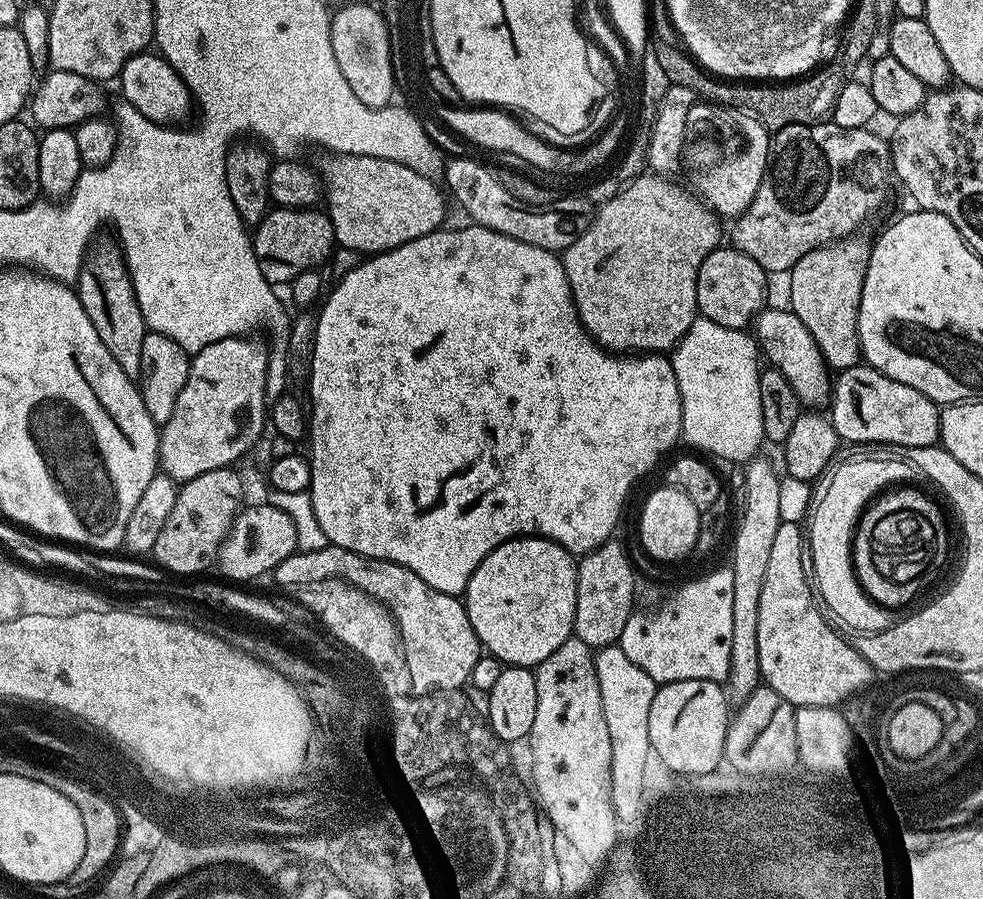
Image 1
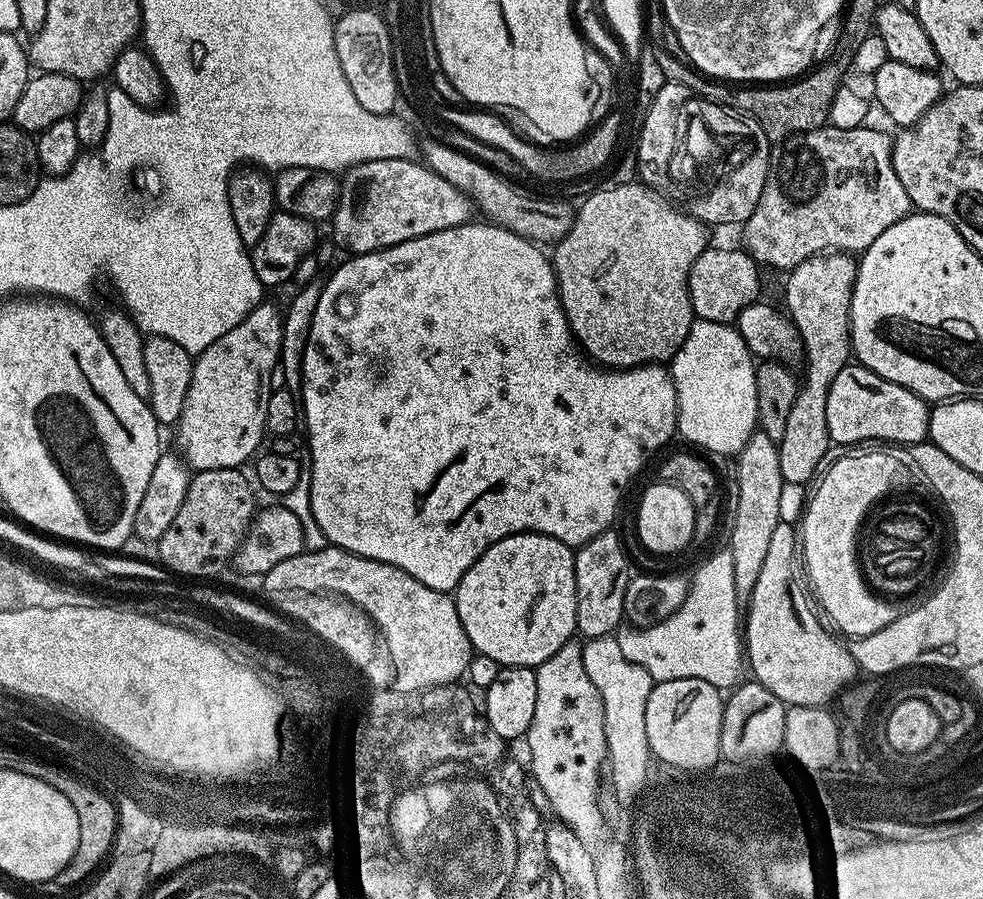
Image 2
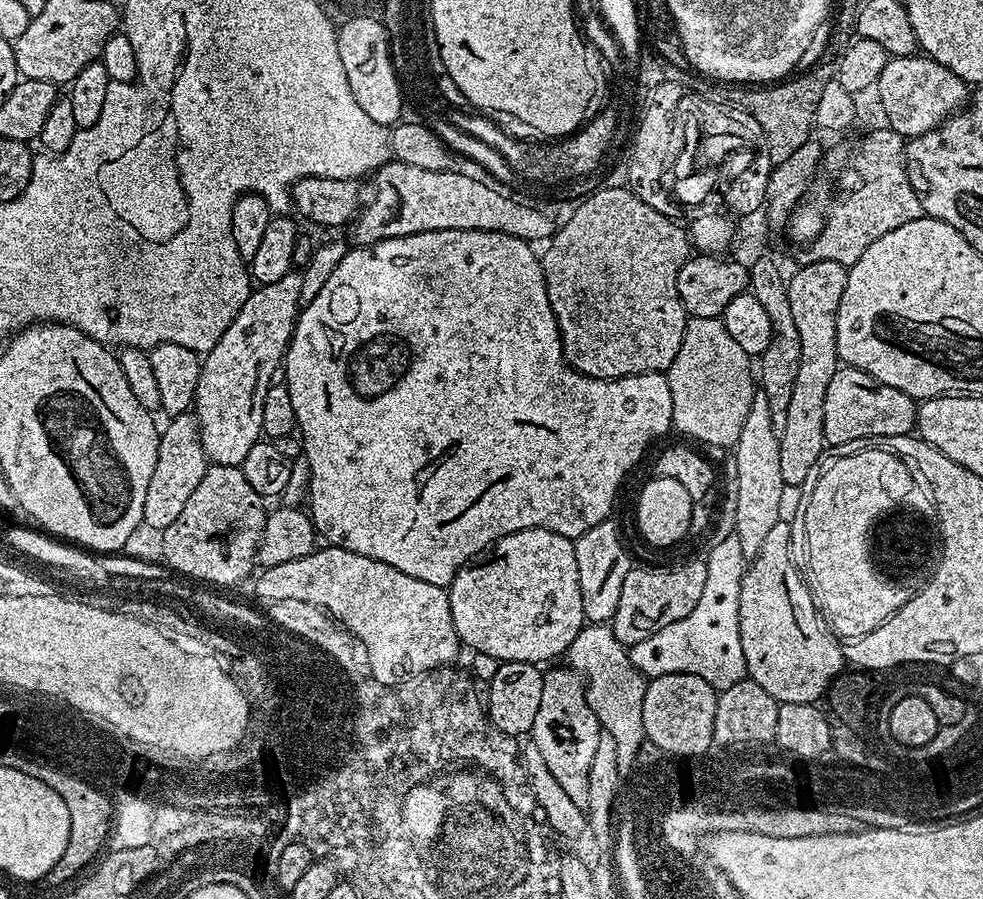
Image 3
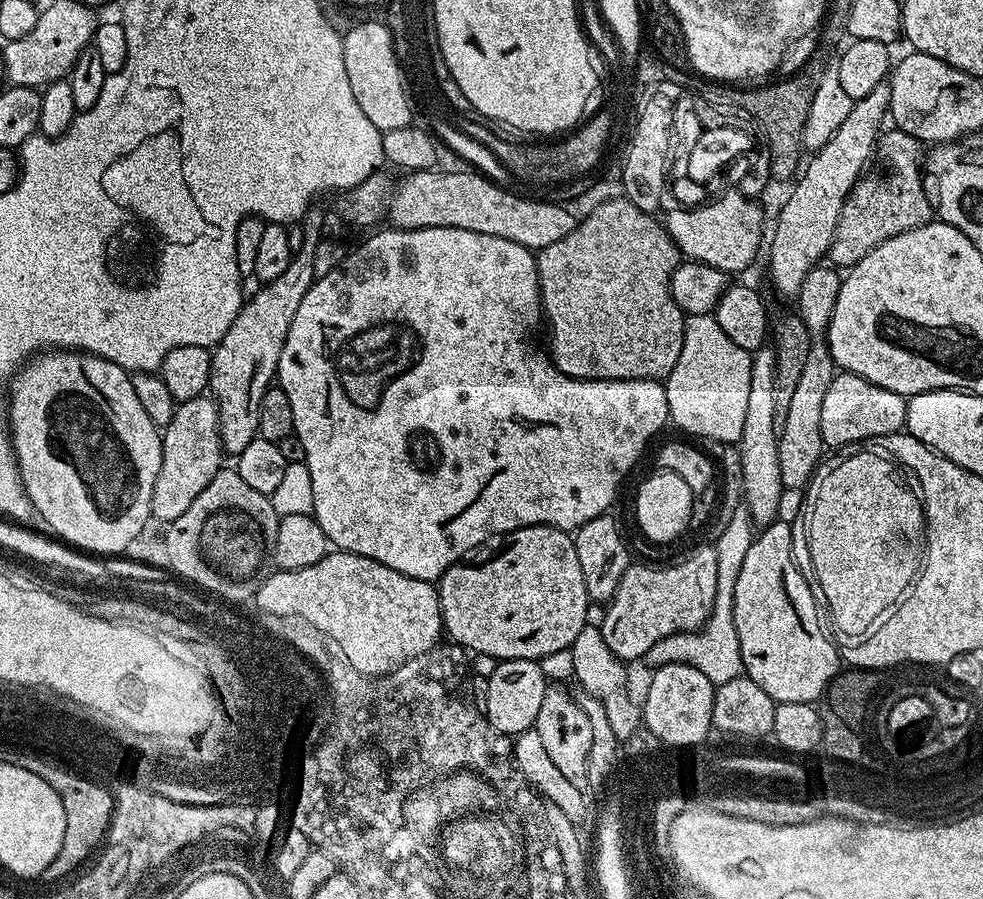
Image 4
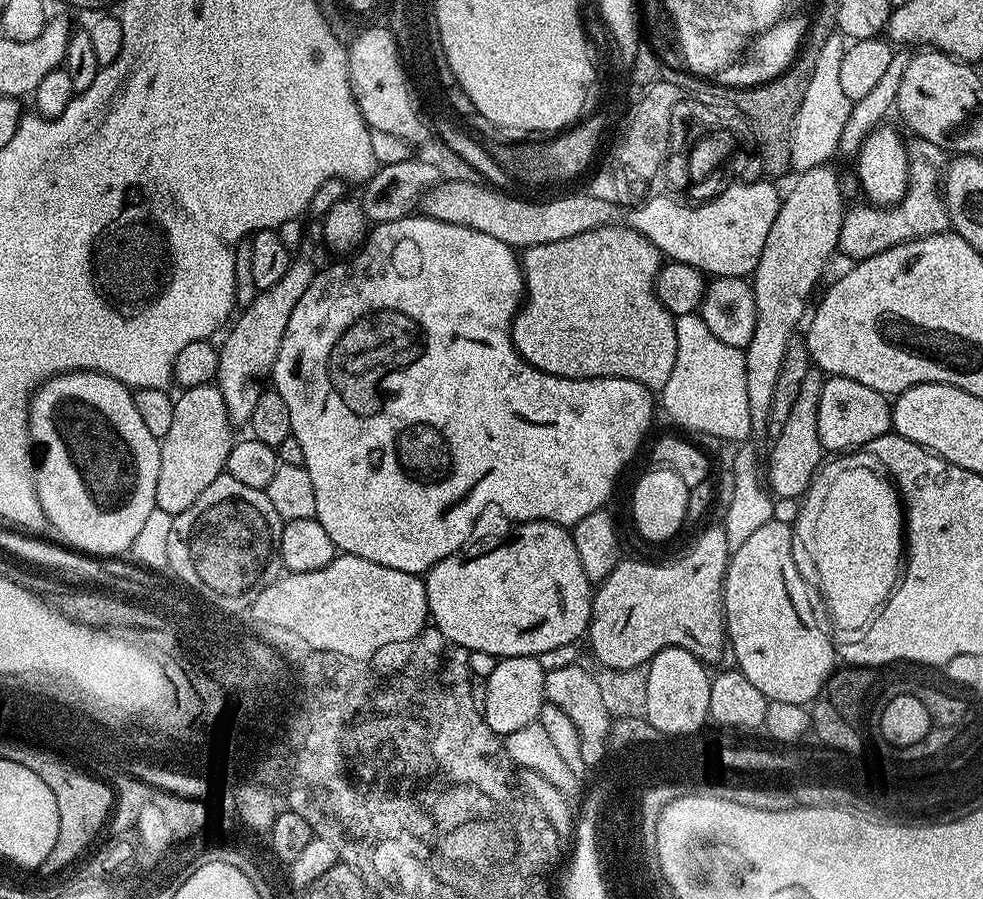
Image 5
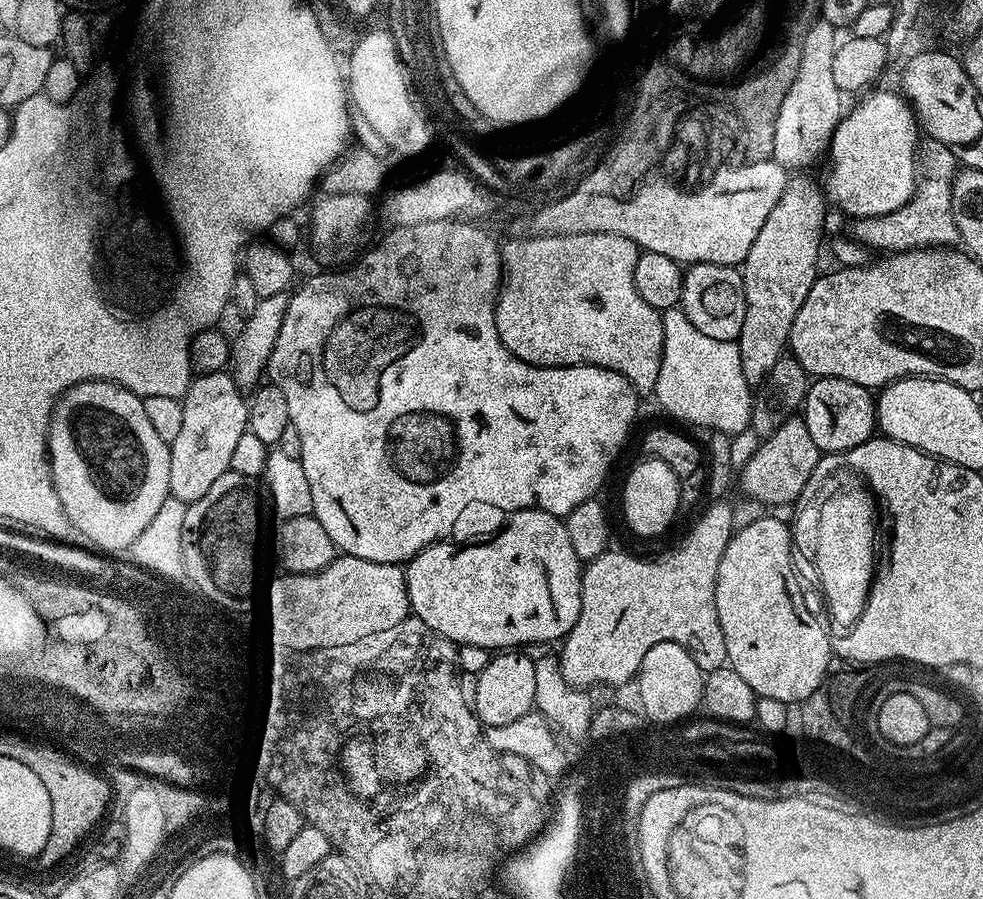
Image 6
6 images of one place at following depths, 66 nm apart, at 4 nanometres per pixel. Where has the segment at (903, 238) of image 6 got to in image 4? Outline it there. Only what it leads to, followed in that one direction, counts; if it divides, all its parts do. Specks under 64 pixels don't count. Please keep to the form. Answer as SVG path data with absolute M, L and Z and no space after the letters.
M892 126L883 133L878 144L878 152L879 155L884 155L884 160L892 173L885 180L865 175L853 184L840 215L840 226L836 230L836 237L828 248L827 259L837 269L851 268L859 260L866 258L866 254L870 254L870 250L874 250L882 242L906 230L914 230L933 219L932 204L924 193L922 142L900 128Z

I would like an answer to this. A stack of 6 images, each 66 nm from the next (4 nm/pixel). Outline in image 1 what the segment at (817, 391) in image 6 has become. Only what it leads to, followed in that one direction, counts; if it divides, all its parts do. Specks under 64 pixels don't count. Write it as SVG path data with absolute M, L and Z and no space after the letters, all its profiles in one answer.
M858 362L853 368L843 369L837 376L840 377L832 392L830 423L841 441L849 440L852 444L897 444L901 450L930 446L939 441L940 408L930 398L926 398L926 394L914 390L914 386L894 382L877 368L870 368L863 362Z

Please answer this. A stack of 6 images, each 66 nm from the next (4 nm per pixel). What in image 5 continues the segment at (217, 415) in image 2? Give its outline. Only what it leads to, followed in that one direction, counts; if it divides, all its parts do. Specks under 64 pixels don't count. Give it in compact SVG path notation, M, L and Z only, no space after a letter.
M303 256L293 259L286 274L282 274L281 281L274 282L272 288L258 292L253 304L243 309L239 313L240 317L239 315L235 317L236 325L234 320L231 327L227 329L229 332L224 345L222 343L219 345L220 361L215 383L226 402L228 417L233 425L247 425L251 421L254 405L266 390L266 381L271 377L272 367L278 358L278 350L282 346L282 334L286 334L286 322L290 322L290 314L294 314L294 306L302 302L302 294L306 294L306 290L310 290L310 282L314 282L317 269L312 268L310 257Z

